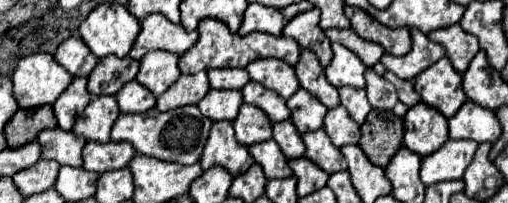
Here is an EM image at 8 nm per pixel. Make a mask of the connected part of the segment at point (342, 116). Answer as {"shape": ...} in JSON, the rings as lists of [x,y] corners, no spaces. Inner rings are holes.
{"shape":[[[343,105],[327,111],[323,129],[329,133],[335,147],[359,143],[359,137],[361,137],[359,125],[349,117],[349,113],[347,113],[347,109]],[[355,131],[357,131],[357,139],[355,139]]]}

